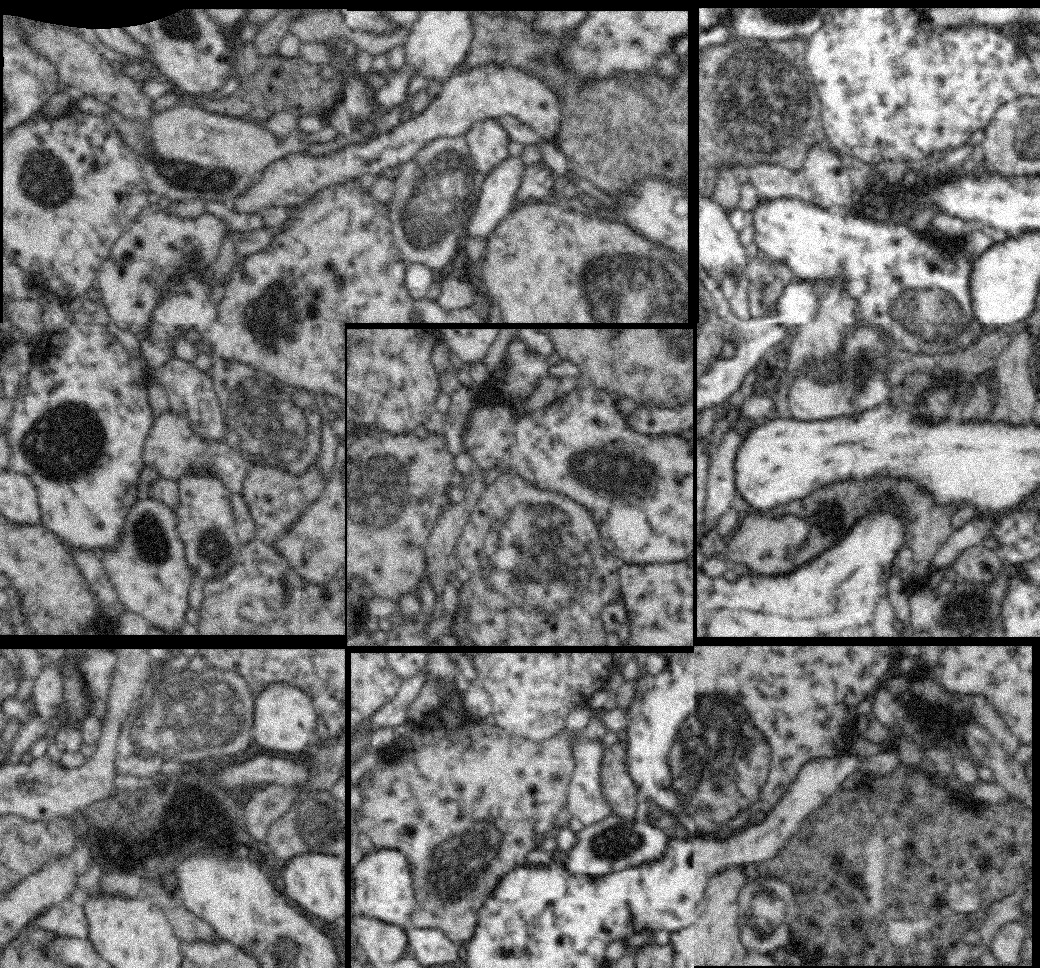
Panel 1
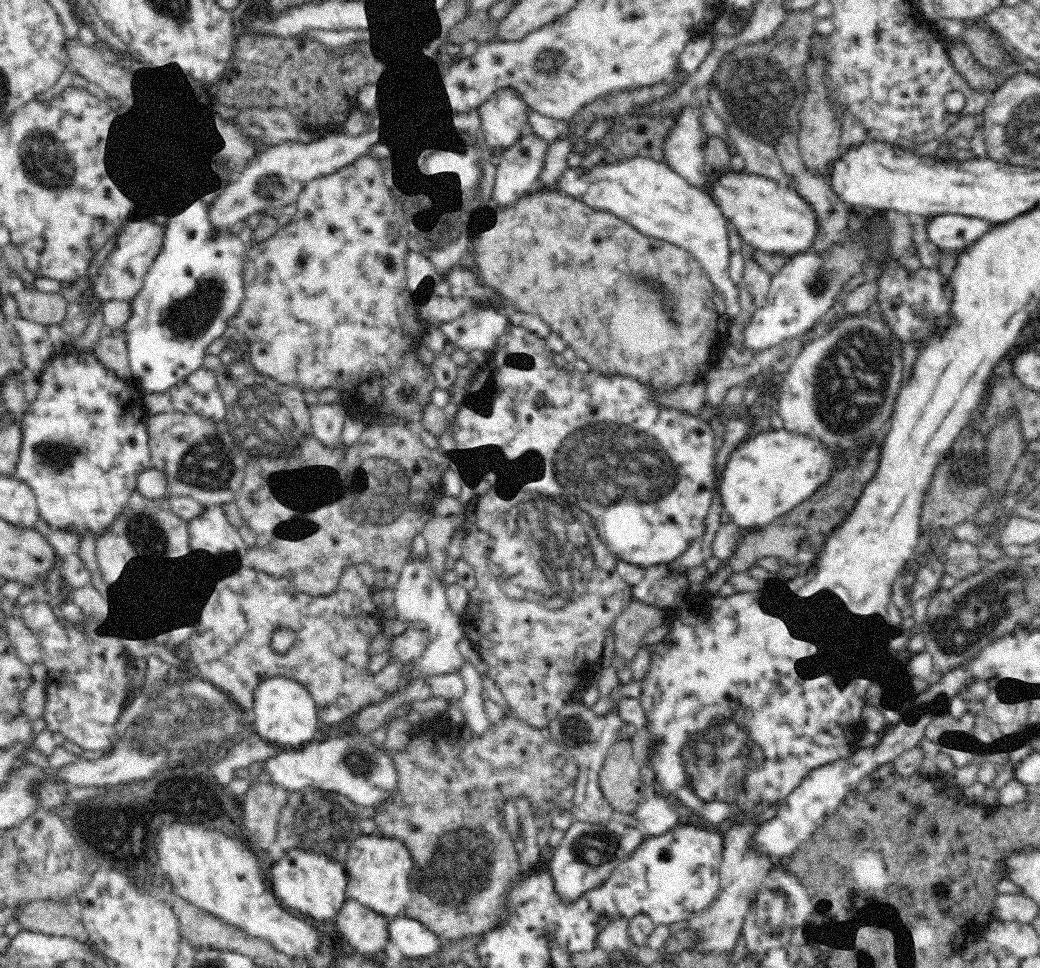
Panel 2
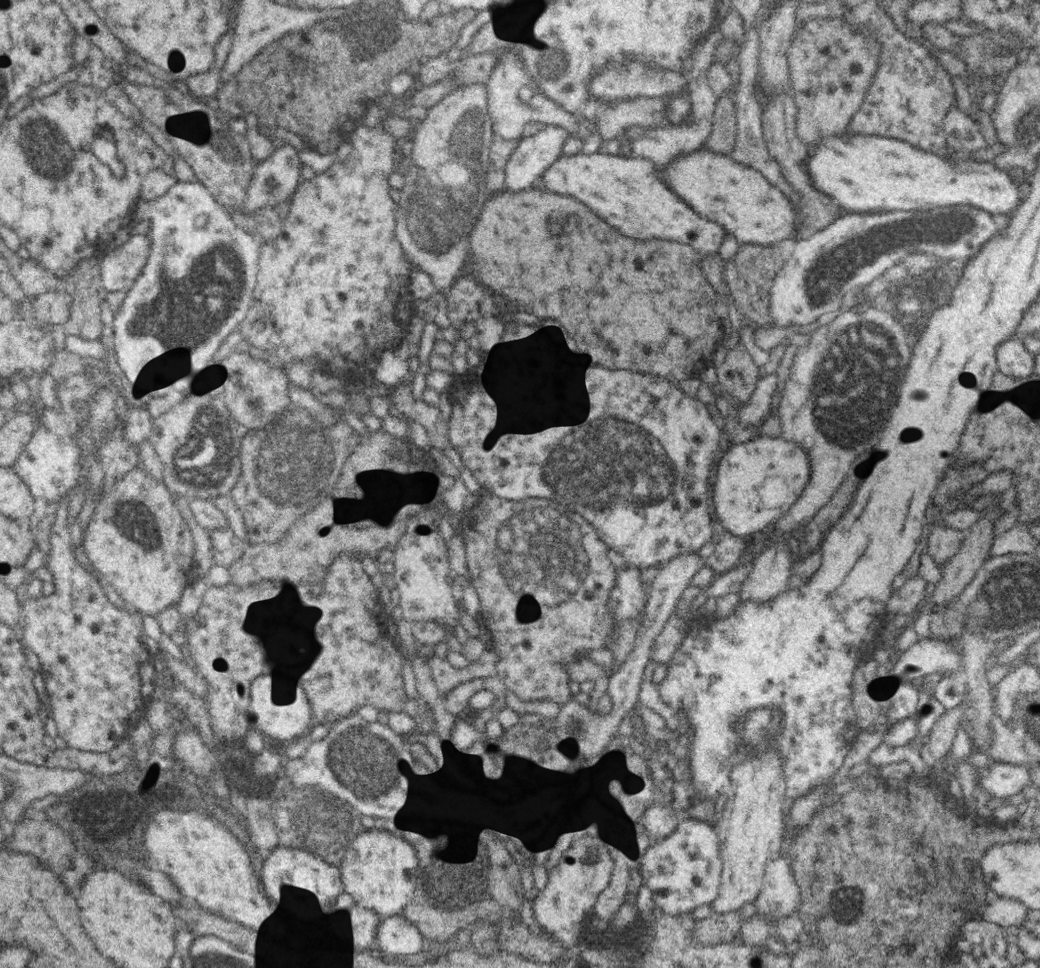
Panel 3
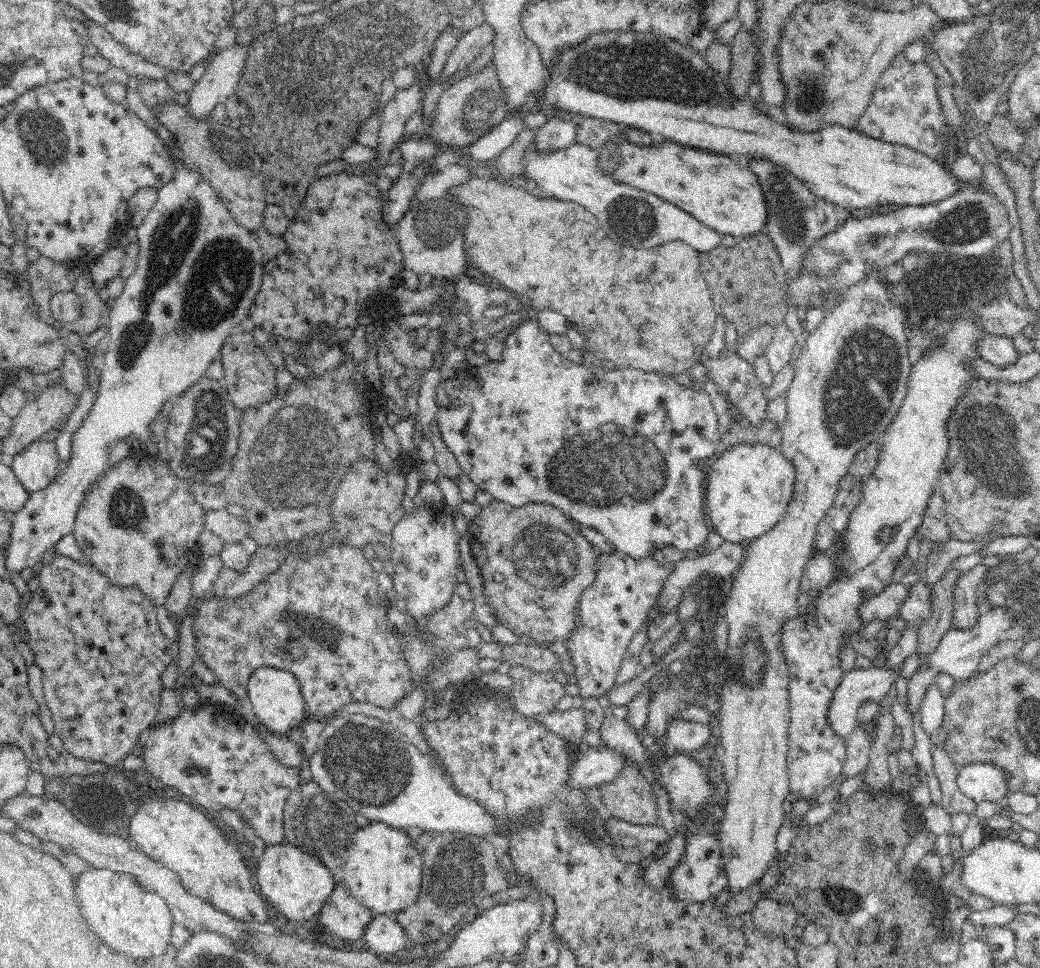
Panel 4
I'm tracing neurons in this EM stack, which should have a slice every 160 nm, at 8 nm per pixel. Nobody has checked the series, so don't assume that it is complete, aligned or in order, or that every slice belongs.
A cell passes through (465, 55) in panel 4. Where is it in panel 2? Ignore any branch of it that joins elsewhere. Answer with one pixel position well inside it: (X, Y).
(546, 4)

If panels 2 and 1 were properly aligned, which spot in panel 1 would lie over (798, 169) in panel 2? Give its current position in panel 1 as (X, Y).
(803, 177)

